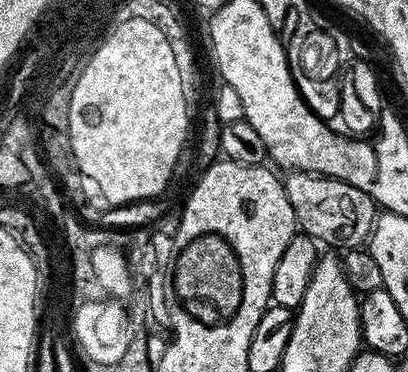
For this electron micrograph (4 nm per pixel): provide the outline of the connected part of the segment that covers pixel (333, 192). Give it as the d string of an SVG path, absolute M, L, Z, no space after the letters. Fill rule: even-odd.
M291 172L283 180L283 189L287 191L289 206L293 206L295 223L306 235L311 236L320 245L332 244L340 250L358 249L371 235L371 228L375 225L377 205L357 186L349 186L340 180L330 180L328 176L314 176L311 172Z

